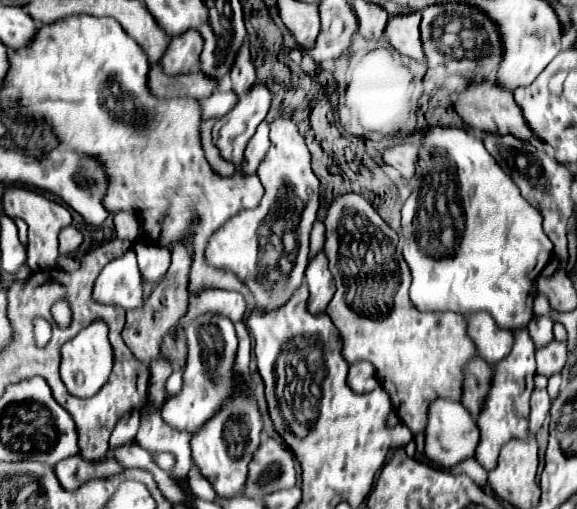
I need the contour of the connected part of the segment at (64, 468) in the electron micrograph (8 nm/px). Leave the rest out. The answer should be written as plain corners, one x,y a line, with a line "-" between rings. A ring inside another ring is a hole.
68,457
56,465
56,475
66,491
76,491
82,483
88,479
98,479
98,477
110,477
116,473
122,473
124,467
120,467
112,457
106,459
100,465
90,465
82,457

